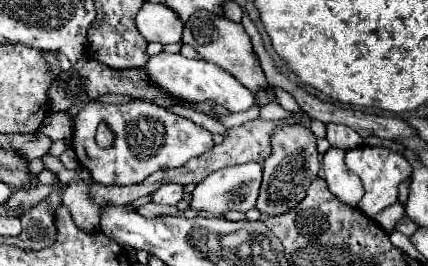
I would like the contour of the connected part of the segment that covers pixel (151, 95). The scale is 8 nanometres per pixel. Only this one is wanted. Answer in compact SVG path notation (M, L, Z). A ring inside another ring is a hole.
M85 54L77 64L73 64L67 72L61 72L49 86L49 104L51 110L69 110L71 106L83 108L87 102L95 100L97 94L129 94L135 98L143 98L147 102L153 102L157 106L171 106L175 104L167 94L163 94L161 90L149 86L145 82L145 70L143 68L135 68L135 70L113 70L107 66L101 66L97 60L93 60L89 54Z

